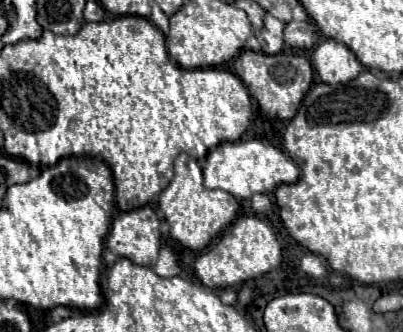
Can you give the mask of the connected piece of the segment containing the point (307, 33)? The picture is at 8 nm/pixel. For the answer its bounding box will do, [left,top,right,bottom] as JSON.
[283,20,315,50]

